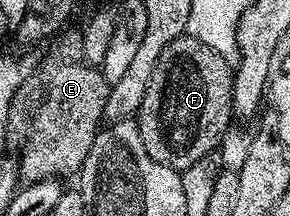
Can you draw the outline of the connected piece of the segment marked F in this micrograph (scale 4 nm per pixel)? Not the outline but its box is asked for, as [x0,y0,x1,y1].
[136,34,235,173]

